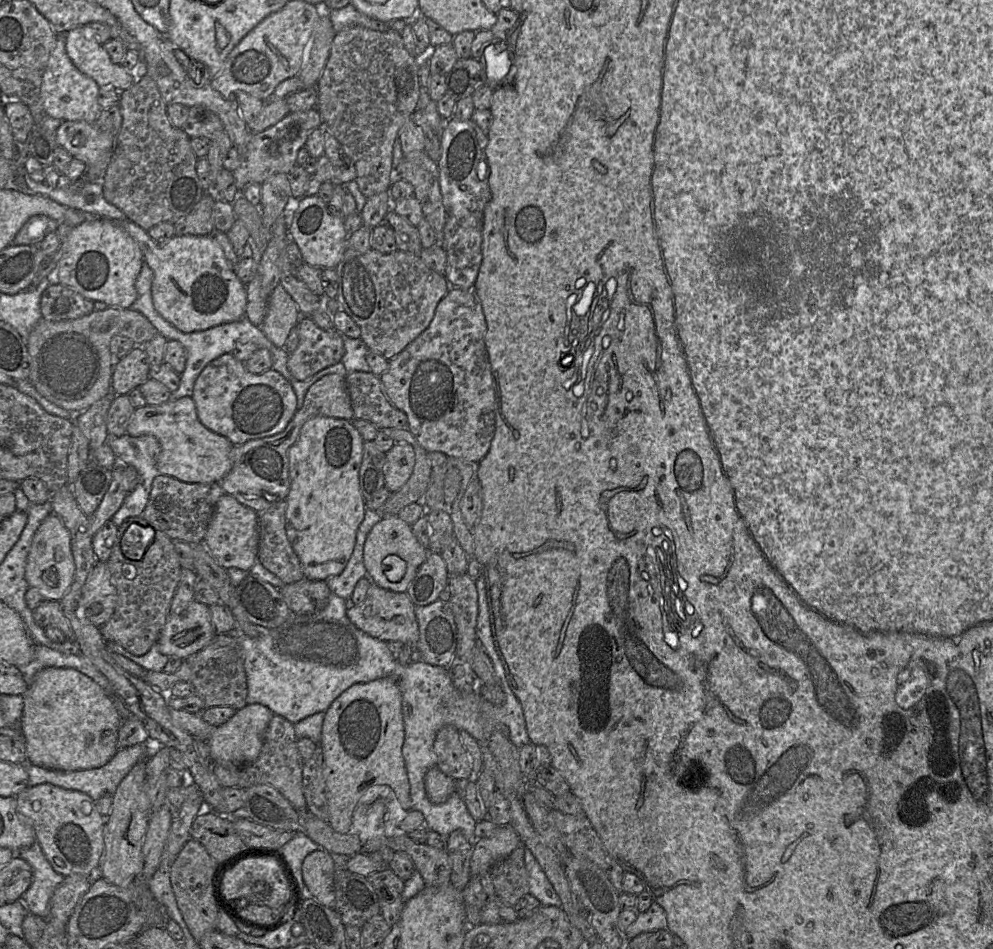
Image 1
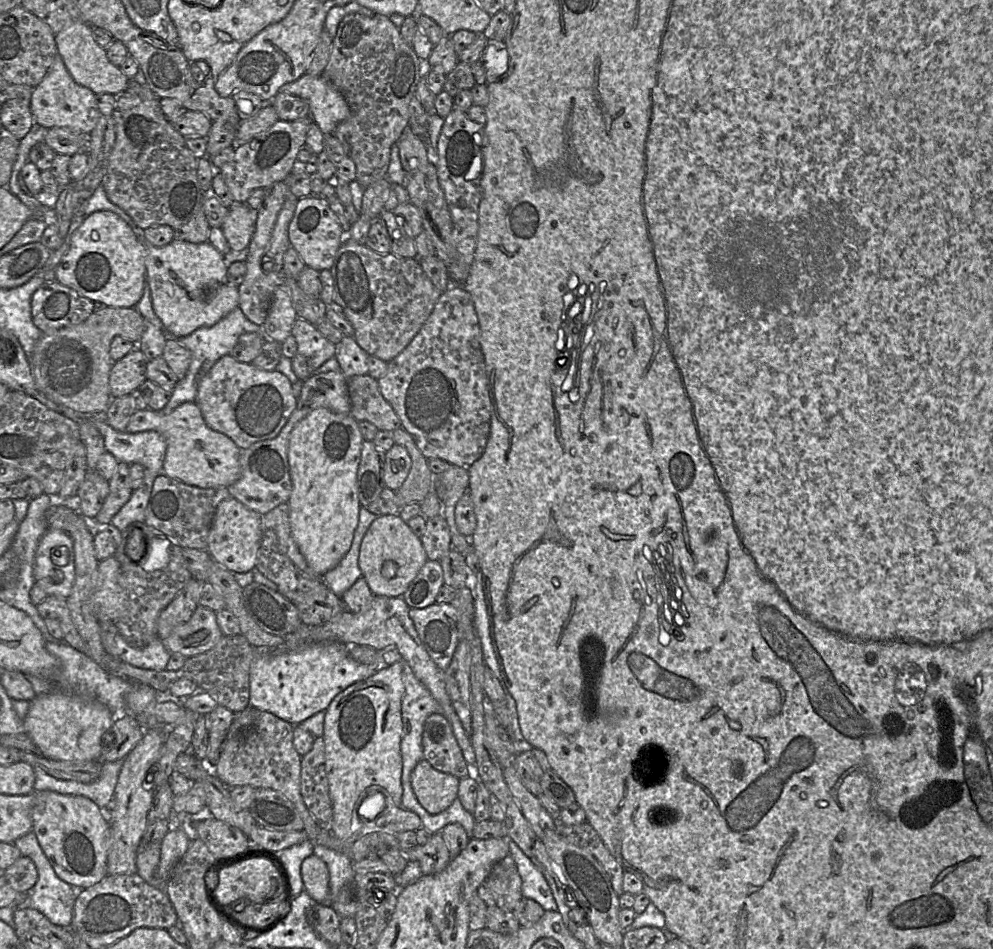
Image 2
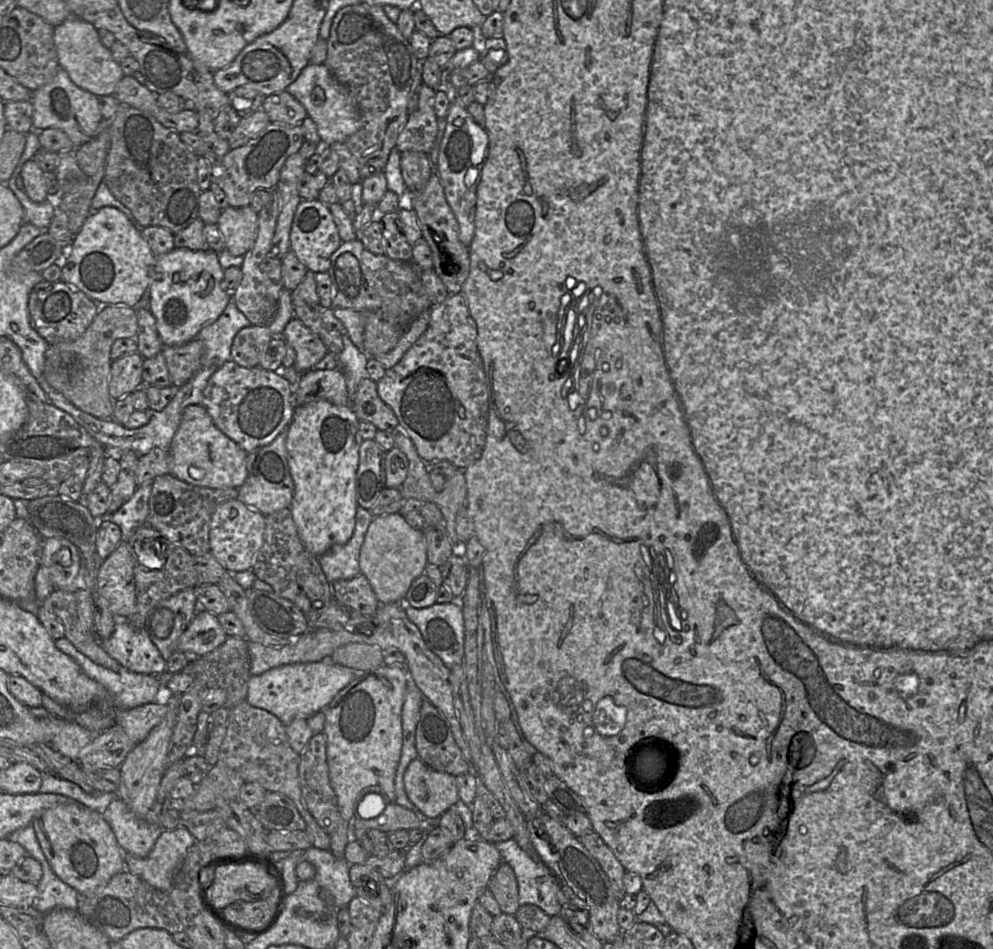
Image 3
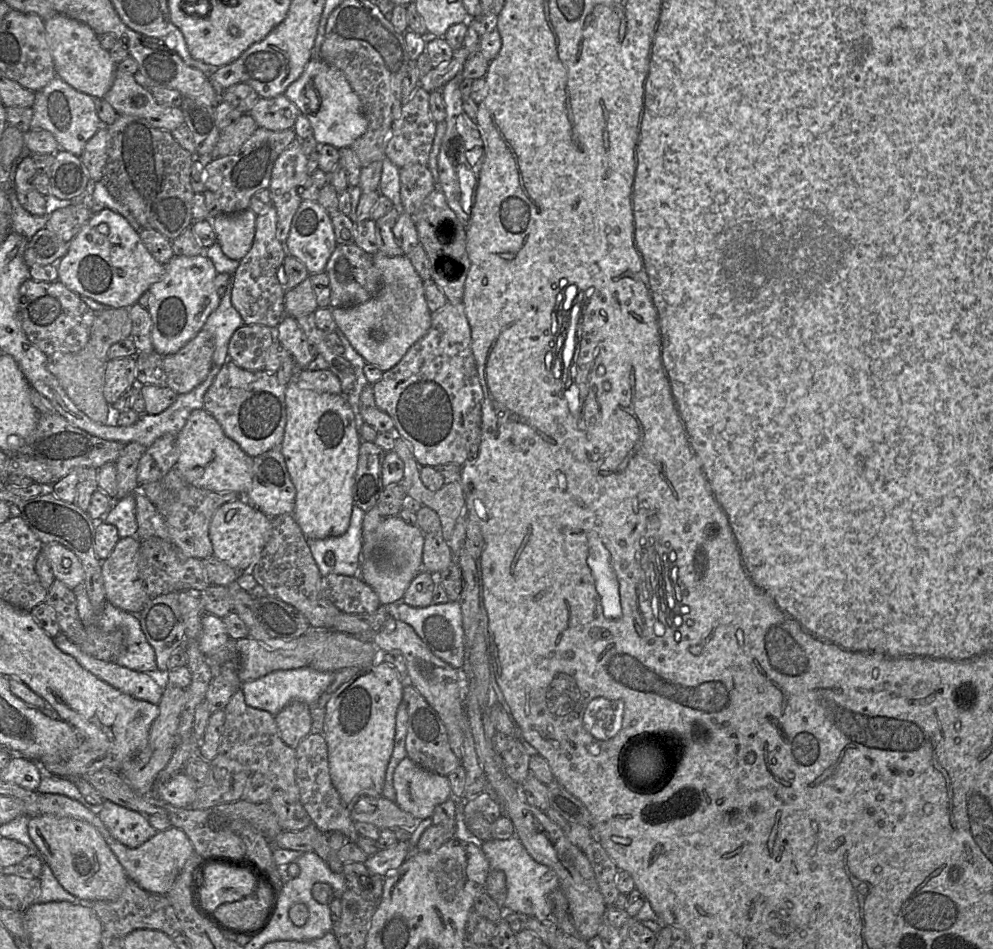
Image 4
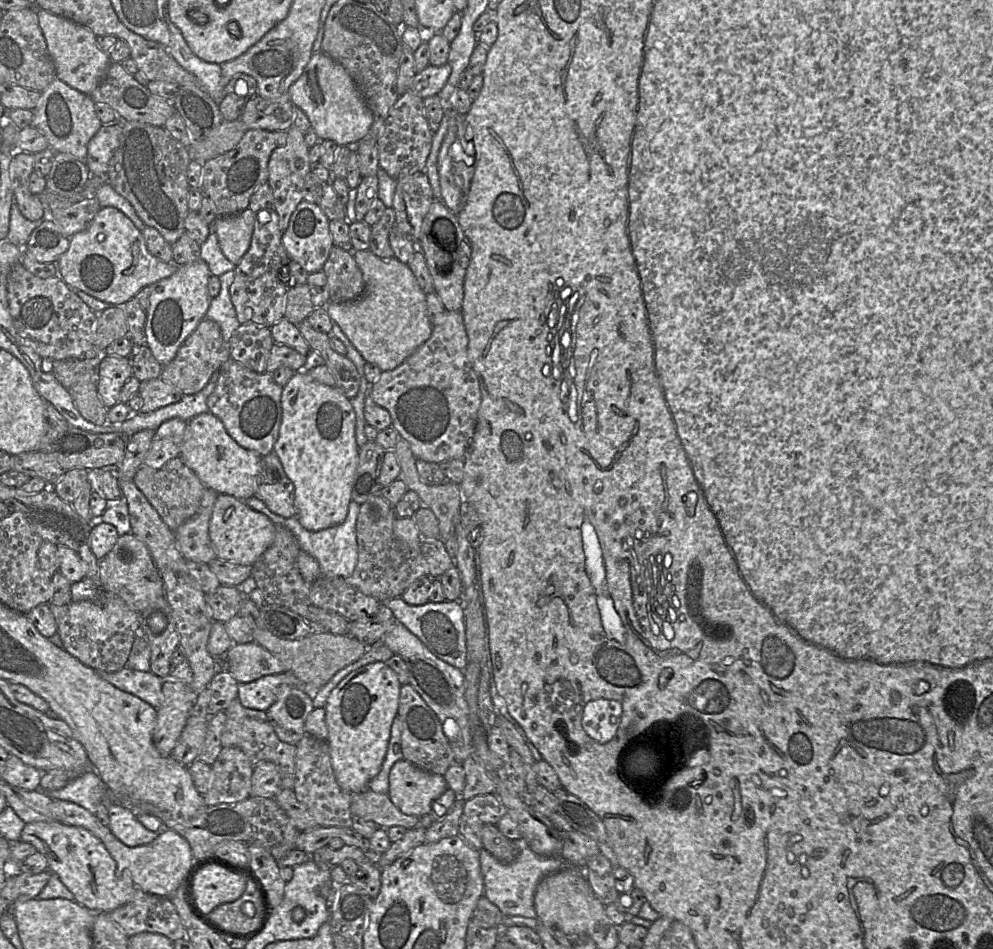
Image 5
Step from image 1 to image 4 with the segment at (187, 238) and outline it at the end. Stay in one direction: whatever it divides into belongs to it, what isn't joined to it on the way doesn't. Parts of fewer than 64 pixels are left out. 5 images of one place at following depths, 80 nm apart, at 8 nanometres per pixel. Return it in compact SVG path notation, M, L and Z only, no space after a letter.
M205 254L173 256L165 268L164 277L152 284L148 290L152 344L153 349L161 356L176 353L195 337L221 300L214 284L218 273L211 259Z

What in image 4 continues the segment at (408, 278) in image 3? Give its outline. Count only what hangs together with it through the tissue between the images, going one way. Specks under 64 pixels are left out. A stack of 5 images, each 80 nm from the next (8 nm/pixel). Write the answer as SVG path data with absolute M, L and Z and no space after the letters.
M355 243L352 245L337 245L331 254L325 272L330 280L330 307L356 306L373 298L381 287L381 273L374 265L373 256Z

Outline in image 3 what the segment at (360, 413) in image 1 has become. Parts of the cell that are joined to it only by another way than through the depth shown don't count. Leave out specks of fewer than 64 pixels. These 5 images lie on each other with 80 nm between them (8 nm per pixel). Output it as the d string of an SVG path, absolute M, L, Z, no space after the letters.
M363 379L354 394L352 405L357 418L375 425L381 431L397 431L399 421L394 411L378 395L377 382Z

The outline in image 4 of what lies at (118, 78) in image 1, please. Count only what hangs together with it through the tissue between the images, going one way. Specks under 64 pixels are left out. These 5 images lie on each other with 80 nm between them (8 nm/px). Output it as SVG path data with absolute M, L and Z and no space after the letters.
M61 14L45 20L44 25L56 76L94 99L103 98L113 85L117 63L109 51L101 46L94 30L87 24Z

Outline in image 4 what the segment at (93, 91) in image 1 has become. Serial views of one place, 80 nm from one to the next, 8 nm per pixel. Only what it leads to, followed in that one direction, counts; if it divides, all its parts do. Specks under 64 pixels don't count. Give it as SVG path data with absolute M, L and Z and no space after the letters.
M58 76L35 93L30 128L49 131L55 137L60 149L79 157L87 141L104 126L97 115L95 99L77 91Z

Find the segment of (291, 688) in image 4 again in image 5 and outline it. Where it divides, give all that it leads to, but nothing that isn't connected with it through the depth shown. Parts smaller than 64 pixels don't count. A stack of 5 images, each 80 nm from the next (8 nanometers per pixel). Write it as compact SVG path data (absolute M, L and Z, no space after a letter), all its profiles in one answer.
M290 672L265 675L249 683L238 683L237 698L245 708L267 711L276 701L280 686L288 685L309 693L307 685Z

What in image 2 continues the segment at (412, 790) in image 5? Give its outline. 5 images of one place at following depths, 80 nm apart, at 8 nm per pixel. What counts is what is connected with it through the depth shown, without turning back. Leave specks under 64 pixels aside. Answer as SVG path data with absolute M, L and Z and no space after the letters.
M425 759L417 763L410 779L417 800L430 814L447 809L458 795L460 779L436 770Z

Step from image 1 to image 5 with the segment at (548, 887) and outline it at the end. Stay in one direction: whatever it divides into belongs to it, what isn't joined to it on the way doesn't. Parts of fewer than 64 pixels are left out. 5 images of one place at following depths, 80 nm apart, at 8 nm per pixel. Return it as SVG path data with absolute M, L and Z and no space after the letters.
M524 838L512 841L518 850L518 855L512 863L498 861L484 848L479 851L480 868L484 884L483 896L495 904L505 917L523 916L537 918L534 906L537 885L546 876L558 873L571 866L561 856L543 856L536 854L531 850Z

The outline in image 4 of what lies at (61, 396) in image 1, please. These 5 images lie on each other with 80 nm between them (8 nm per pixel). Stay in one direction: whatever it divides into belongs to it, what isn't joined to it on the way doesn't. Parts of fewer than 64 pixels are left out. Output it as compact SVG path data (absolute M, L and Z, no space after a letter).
M110 308L95 313L90 338L83 349L75 353L55 352L47 356L48 371L56 377L75 406L94 422L119 426L116 422L116 414L112 412L111 405L103 394L105 369L110 347L120 340L129 338L131 331L129 308Z

